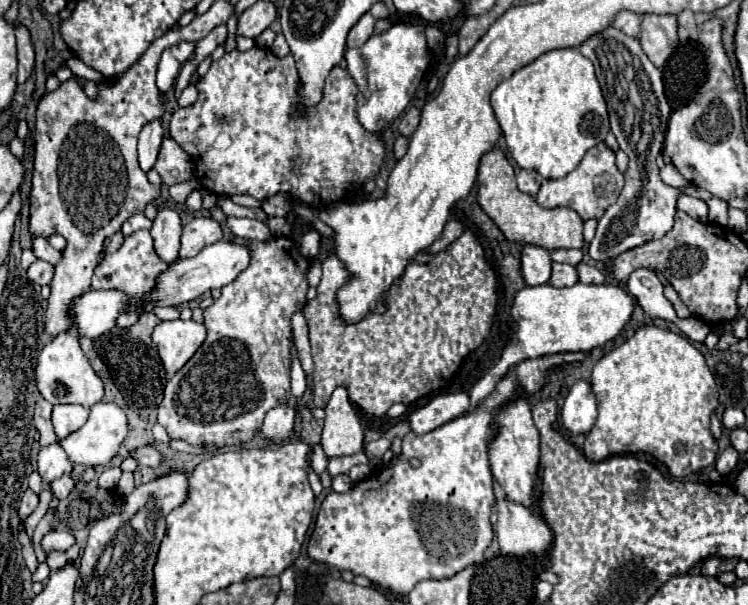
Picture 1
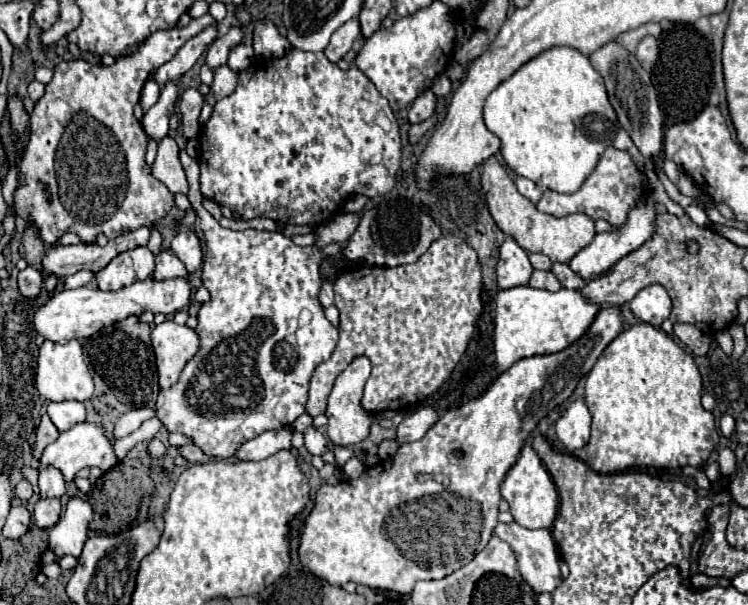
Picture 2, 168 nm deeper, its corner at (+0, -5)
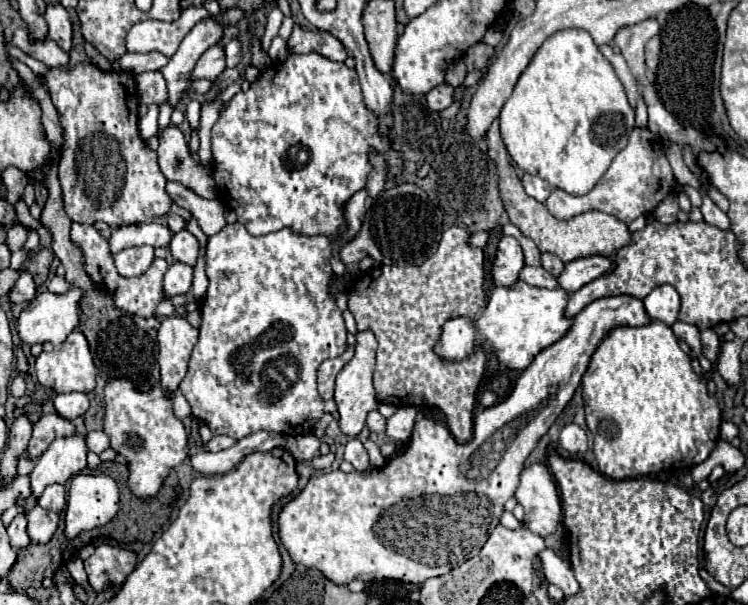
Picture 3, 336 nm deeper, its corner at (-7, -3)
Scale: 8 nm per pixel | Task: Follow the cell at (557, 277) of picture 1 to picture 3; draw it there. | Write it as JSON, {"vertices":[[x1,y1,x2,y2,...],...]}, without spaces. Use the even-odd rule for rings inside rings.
{"vertices":[[524,267,520,271,520,279,526,281,528,285,534,285,534,287,546,287,546,289,556,289,558,287,556,277,550,275,542,267]]}

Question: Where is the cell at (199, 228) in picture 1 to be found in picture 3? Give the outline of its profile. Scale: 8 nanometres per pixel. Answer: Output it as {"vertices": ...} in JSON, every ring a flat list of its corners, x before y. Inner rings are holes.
{"vertices":[[186,229,174,233,174,237,170,241,170,255,174,257,174,261,194,267,196,259,198,259,198,239]]}

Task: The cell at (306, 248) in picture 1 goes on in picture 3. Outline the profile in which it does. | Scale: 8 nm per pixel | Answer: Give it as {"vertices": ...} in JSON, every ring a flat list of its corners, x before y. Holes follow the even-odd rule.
{"vertices":[[372,149,370,151,370,165,372,165,372,171,366,179,366,189,368,189,370,197,376,197,384,189,384,183,386,183,386,159,382,157,382,153]]}

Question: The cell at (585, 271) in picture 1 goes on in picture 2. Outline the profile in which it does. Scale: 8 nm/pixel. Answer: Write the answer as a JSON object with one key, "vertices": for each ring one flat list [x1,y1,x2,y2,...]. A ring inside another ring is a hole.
{"vertices":[[555,263,551,271,557,275,557,279,561,281,561,285,565,289,583,289,585,283,587,283,583,277,579,277,577,273,573,273,567,263]]}

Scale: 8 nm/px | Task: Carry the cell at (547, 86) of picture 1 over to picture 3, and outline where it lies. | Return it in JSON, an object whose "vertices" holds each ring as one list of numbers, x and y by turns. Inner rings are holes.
{"vertices":[[564,29,546,39,500,111,500,133,514,163,522,171,538,175,570,195,584,195,600,181,616,153,626,147,632,129,634,109,628,103,624,85,616,77,610,61,582,29]]}

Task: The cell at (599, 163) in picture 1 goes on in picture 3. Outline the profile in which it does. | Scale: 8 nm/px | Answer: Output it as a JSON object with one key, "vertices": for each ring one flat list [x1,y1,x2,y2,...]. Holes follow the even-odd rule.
{"vertices":[[634,127,630,133,628,145,614,157,610,169,604,173,604,177,596,183,596,187,586,195,570,195,562,189,554,189,546,201,548,211,562,221,568,221,580,213,586,211,602,211,608,215,618,217,624,223,632,223,640,215,650,215,662,199,666,199,673,192,675,183,670,163,664,155,664,145,660,141,660,153,656,151,658,135,654,135,650,129],[660,155,660,157,658,157]]}

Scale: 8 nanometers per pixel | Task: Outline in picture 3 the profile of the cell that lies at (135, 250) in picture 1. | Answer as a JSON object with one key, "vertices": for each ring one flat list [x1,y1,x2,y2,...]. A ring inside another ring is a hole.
{"vertices":[[150,245,128,247,126,251,120,251,118,255,114,255,116,269,124,277,138,277,138,275,142,275,150,267,152,259,154,259,154,249]]}

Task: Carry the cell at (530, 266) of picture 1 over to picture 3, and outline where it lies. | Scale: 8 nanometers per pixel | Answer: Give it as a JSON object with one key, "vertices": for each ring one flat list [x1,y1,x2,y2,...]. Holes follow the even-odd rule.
{"vertices":[[502,235,498,241,498,251,492,261,492,281,494,285,512,285,518,281,518,273,524,267,524,255,514,237]]}

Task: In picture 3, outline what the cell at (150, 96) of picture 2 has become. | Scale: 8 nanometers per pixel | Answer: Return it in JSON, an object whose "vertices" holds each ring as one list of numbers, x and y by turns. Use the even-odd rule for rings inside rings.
{"vertices":[[158,105,148,107,148,113,138,123,138,131,140,131,142,139,150,139,152,135,156,135,156,131,158,131]]}

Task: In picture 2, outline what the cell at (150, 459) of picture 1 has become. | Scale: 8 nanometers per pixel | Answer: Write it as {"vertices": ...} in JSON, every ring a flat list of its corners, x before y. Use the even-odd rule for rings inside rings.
{"vertices":[[191,443,191,445,183,445,183,447,179,449,179,455,185,457,189,465,193,465,193,463,205,463,205,461,209,459,209,457,207,457,199,447,195,447,193,443]]}

